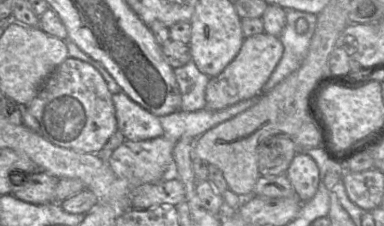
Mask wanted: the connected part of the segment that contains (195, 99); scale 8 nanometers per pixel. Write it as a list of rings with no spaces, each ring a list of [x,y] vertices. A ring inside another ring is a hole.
[[[193,60],[173,71],[181,94],[180,110],[195,112],[206,108],[205,90],[210,77],[201,73]]]

